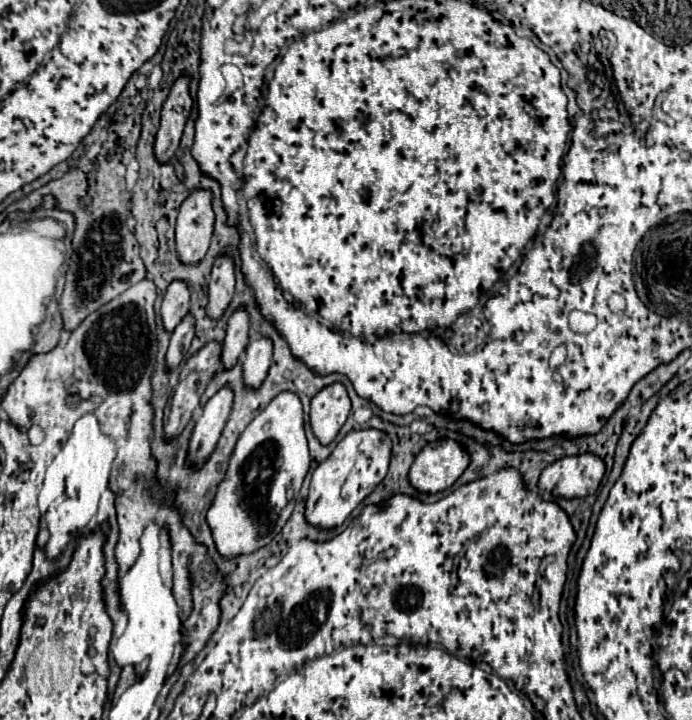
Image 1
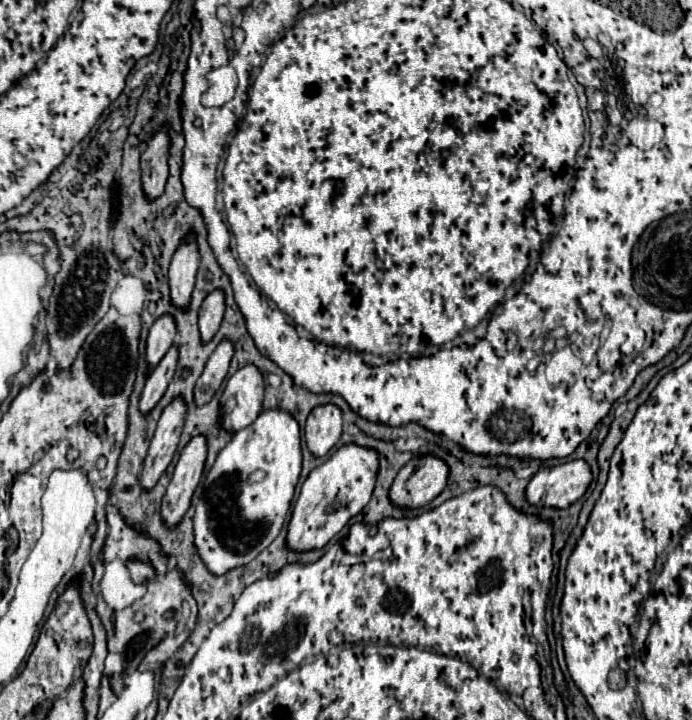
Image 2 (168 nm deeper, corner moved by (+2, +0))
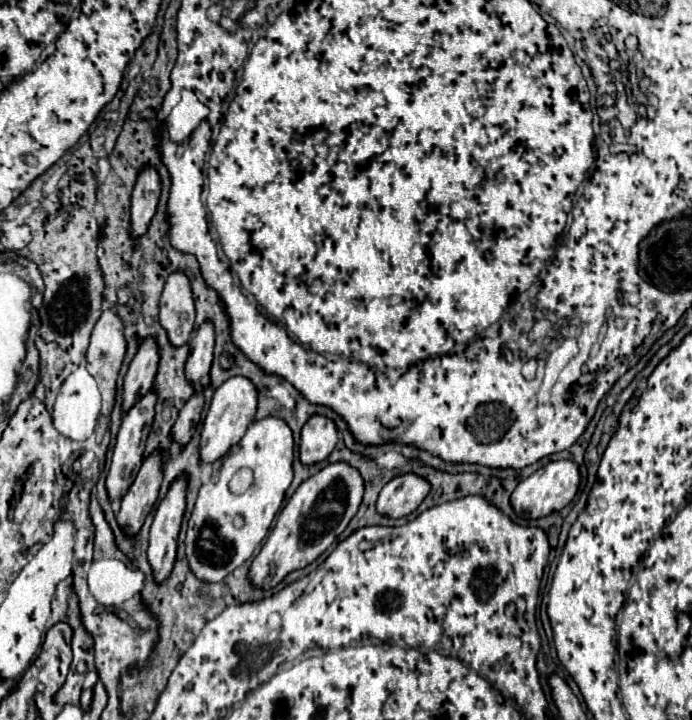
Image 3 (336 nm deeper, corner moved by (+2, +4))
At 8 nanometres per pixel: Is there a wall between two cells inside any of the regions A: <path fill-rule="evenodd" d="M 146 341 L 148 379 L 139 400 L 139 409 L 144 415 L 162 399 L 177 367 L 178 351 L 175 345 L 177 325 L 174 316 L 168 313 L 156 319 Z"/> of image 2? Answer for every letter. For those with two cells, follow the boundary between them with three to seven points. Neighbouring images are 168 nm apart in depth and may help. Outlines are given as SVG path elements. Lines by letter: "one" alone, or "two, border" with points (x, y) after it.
A: two, border (174, 345), (161, 358), (149, 370)

